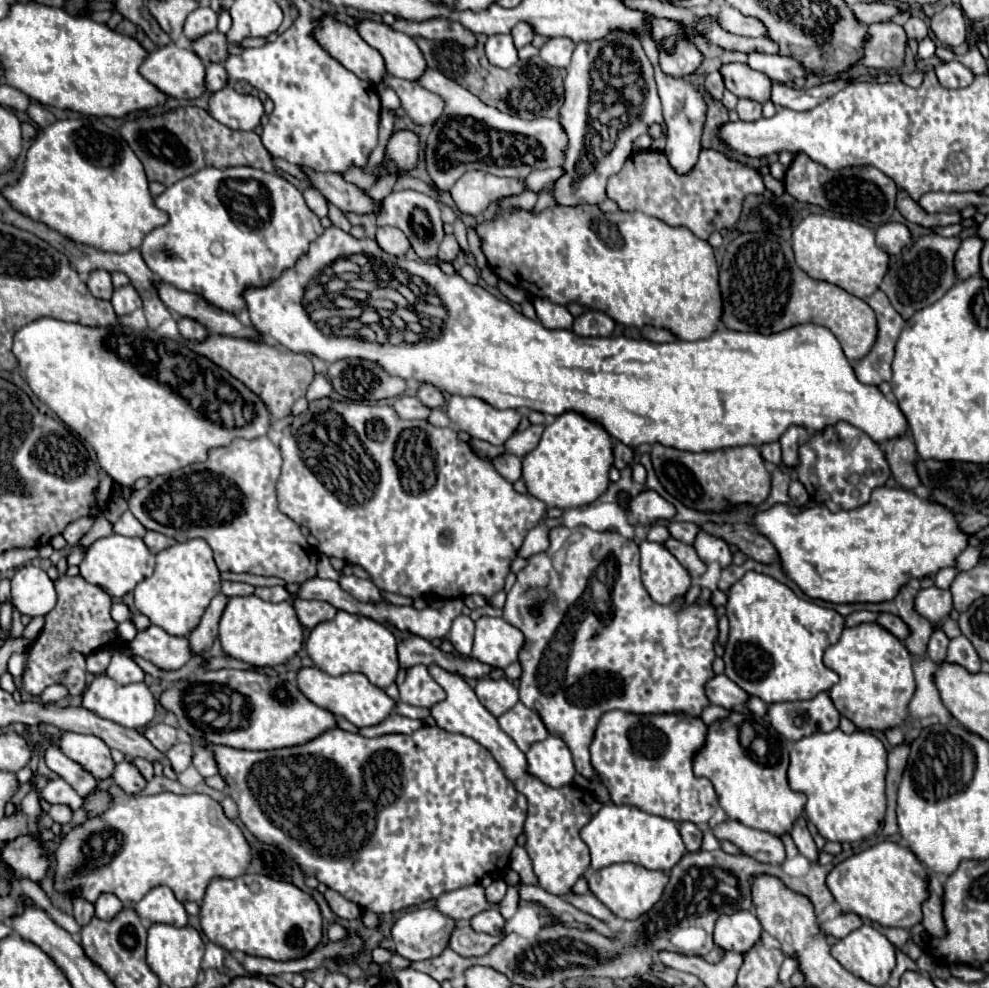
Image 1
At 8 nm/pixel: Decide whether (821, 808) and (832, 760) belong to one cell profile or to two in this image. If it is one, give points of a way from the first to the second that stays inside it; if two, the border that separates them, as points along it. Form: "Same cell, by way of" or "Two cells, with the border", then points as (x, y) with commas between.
Same cell, by way of (822, 803), (838, 773)

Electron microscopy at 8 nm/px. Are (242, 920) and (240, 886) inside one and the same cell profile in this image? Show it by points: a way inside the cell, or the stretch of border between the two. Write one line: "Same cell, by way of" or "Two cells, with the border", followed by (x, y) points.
Same cell, by way of (234, 902)

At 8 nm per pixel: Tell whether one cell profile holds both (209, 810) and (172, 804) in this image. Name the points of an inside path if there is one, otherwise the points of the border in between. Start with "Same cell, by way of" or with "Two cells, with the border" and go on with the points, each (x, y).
Same cell, by way of (190, 806)

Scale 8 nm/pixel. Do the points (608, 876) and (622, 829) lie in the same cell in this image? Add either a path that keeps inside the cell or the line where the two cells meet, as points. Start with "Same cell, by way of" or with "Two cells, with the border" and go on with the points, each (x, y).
Two cells, with the border (591, 871), (595, 872), (596, 870), (603, 869), (603, 867), (613, 865), (613, 863), (629, 862), (641, 865), (645, 869), (659, 870), (667, 873)

